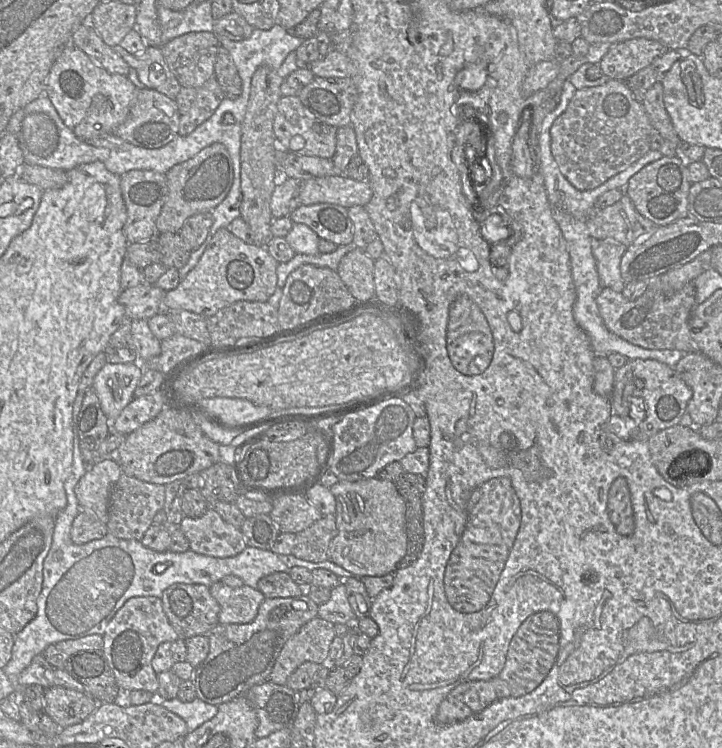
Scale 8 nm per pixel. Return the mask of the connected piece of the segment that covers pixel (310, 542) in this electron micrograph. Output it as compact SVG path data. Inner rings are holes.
M325 515L296 534L296 544L291 554L308 562L326 561L329 559L329 544L336 534L335 515Z

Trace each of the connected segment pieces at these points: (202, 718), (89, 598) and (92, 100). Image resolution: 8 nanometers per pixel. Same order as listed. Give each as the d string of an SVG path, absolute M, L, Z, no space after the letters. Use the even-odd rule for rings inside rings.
M177 697L169 700L159 700L159 704L181 717L186 722L189 732L211 720L218 713L217 705L206 703L198 697L191 702L182 702Z
M77 393L73 404L72 471L64 483L67 504L55 516L52 544L43 562L43 582L37 599L37 613L33 620L14 635L12 656L3 669L15 689L19 674L34 656L42 654L50 644L62 640L74 640L92 634L103 636L108 623L132 597L154 596L160 599L163 591L176 583L203 584L209 588L226 575L235 575L245 585L257 589L261 578L275 572L289 573L289 568L278 554L250 546L235 556L217 558L190 549L180 553L170 550L156 552L145 547L140 540L121 539L110 533L82 545L74 544L70 536L72 522L81 511L74 488L86 472L78 437L78 415L84 395L85 393Z
M72 43L55 60L45 84L45 94L62 121L83 141L113 133L123 124L137 92L127 76L107 72Z

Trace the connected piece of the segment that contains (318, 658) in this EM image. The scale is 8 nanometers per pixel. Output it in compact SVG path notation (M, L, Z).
M320 617L311 619L286 641L268 681L286 685L290 675L304 662L327 665L330 645L335 637L332 622Z

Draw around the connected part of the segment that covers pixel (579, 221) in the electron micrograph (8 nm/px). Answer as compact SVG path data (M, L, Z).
M592 63L582 64L564 83L560 102L557 107L543 119L539 135L541 173L544 178L544 186L548 195L549 204L551 206L552 216L559 225L559 228L564 236L570 257L572 280L576 289L576 301L573 306L573 316L576 323L587 333L596 355L619 353L625 356L628 360L653 359L670 367L674 367L680 360L679 352L666 352L666 354L662 354L662 352L651 352L649 349L631 344L630 342L622 339L618 335L609 331L604 325L596 303L597 296L600 293L602 286L596 267L596 260L593 255L593 246L595 242L588 232L586 220L586 212L596 204L596 200L600 195L613 189L622 189L624 193L624 188L627 186L629 179L647 164L662 158L663 154L658 151L650 150L626 170L611 177L597 188L587 191L580 191L576 189L566 179L566 177L559 170L559 166L552 155L552 124L566 110L575 92L580 89L603 85L610 80L610 78L606 75L602 75L596 80L588 80L586 72L591 65Z

